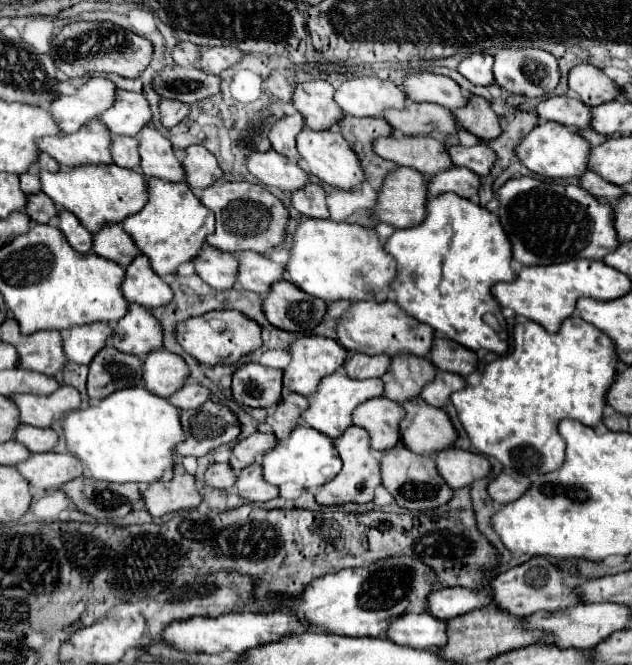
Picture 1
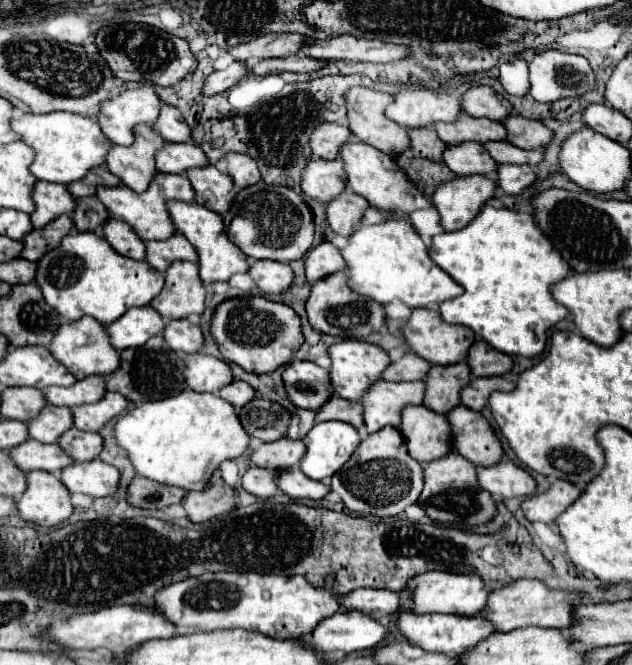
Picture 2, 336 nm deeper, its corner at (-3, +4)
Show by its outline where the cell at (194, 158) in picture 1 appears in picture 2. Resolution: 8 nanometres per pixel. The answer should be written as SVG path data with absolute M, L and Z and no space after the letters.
M230 151L230 153L224 153L222 161L226 161L226 173L232 177L238 189L244 189L244 185L254 185L260 181L258 165L248 155Z

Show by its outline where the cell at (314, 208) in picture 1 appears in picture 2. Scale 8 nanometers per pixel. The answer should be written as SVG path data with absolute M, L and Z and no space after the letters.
M344 189L336 199L326 203L326 221L334 229L334 233L348 237L354 227L358 227L368 205L370 203L364 197L352 193L350 189Z

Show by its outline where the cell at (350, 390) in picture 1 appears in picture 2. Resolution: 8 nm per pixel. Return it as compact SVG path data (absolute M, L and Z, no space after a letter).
M378 379L374 385L362 393L362 407L364 407L364 429L366 433L380 431L386 425L398 427L400 425L400 409L404 405L418 405L422 403L424 383L392 383Z

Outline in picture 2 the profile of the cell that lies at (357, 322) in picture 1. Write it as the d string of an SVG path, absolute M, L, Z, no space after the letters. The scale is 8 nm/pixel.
M414 309L408 323L402 327L404 343L410 347L412 353L424 357L430 365L454 365L466 359L466 353L470 345L474 343L474 333L468 327L462 325L450 325L444 323L434 309Z

